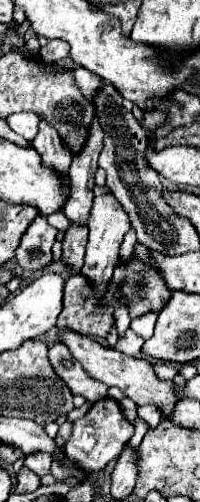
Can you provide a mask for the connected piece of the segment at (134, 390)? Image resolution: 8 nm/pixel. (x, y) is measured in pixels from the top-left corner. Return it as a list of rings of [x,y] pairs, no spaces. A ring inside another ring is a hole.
[[[57,328],[57,336],[59,340],[71,350],[71,354],[81,362],[81,366],[87,370],[87,374],[107,386],[117,386],[125,392],[127,398],[131,398],[137,406],[143,404],[157,404],[163,410],[163,416],[169,416],[173,410],[173,404],[177,402],[177,396],[173,394],[173,382],[165,382],[159,380],[151,368],[151,364],[147,360],[141,358],[133,358],[127,356],[115,348],[103,346],[97,340],[77,334],[75,330],[65,330],[65,328]]]

